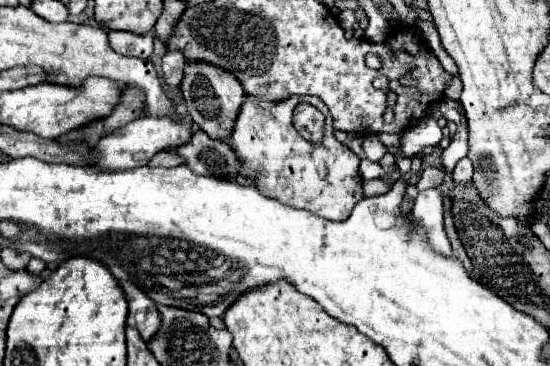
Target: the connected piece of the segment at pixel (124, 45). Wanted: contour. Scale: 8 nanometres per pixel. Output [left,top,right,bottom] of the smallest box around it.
[108,31,150,57]

